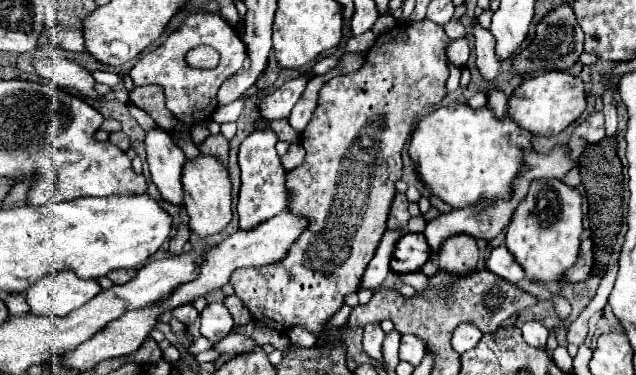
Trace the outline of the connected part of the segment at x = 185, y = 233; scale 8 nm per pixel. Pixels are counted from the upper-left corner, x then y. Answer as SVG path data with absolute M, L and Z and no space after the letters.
M180 225L178 233L170 239L170 253L172 253L172 255L180 255L180 253L184 251L184 245L188 243L188 237L190 237L188 225Z

